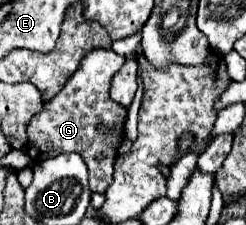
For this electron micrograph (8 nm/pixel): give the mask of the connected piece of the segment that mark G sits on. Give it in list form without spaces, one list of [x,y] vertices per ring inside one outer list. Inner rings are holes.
[[[102,47],[92,49],[86,55],[86,59],[82,59],[80,67],[66,81],[64,89],[50,103],[44,103],[42,111],[36,113],[34,119],[30,121],[26,153],[30,155],[34,163],[60,155],[60,153],[74,151],[88,165],[90,189],[94,193],[106,191],[112,179],[118,143],[124,141],[124,121],[126,121],[126,109],[114,103],[108,91],[110,91],[110,79],[124,65],[124,61],[126,57],[114,53],[112,49],[102,49]],[[102,123],[110,127],[110,135],[104,135],[98,131],[98,125]]]

